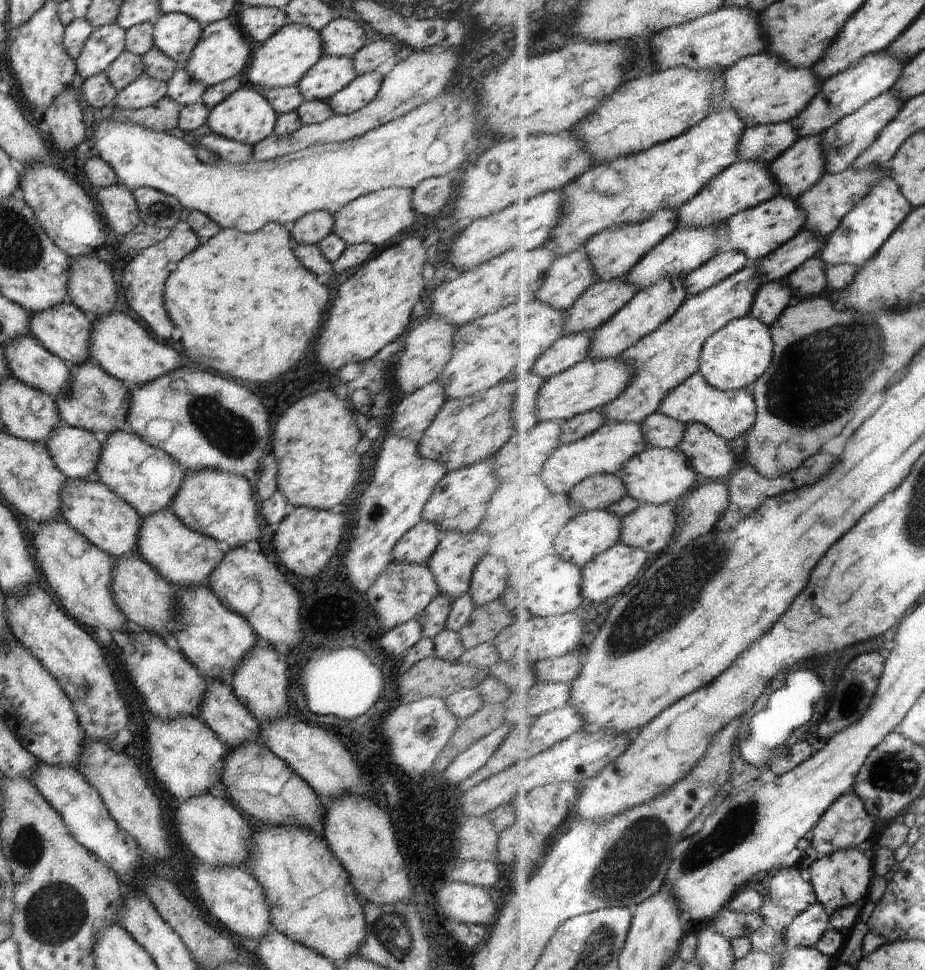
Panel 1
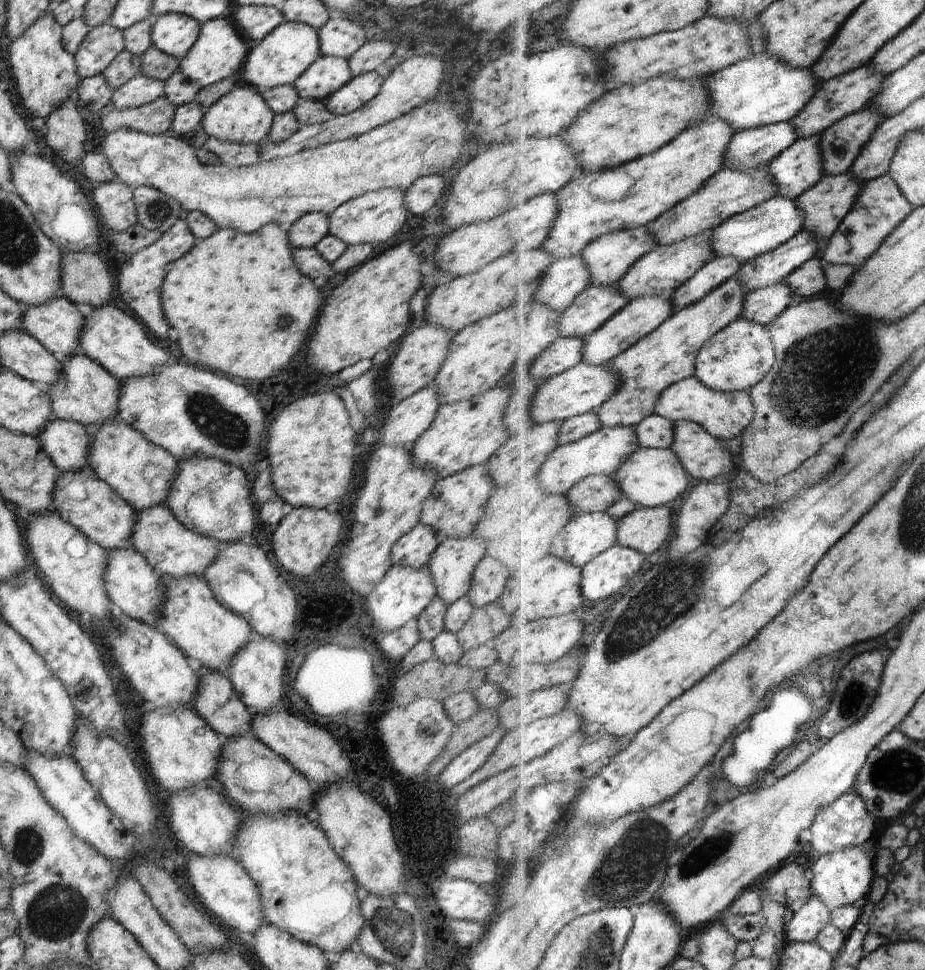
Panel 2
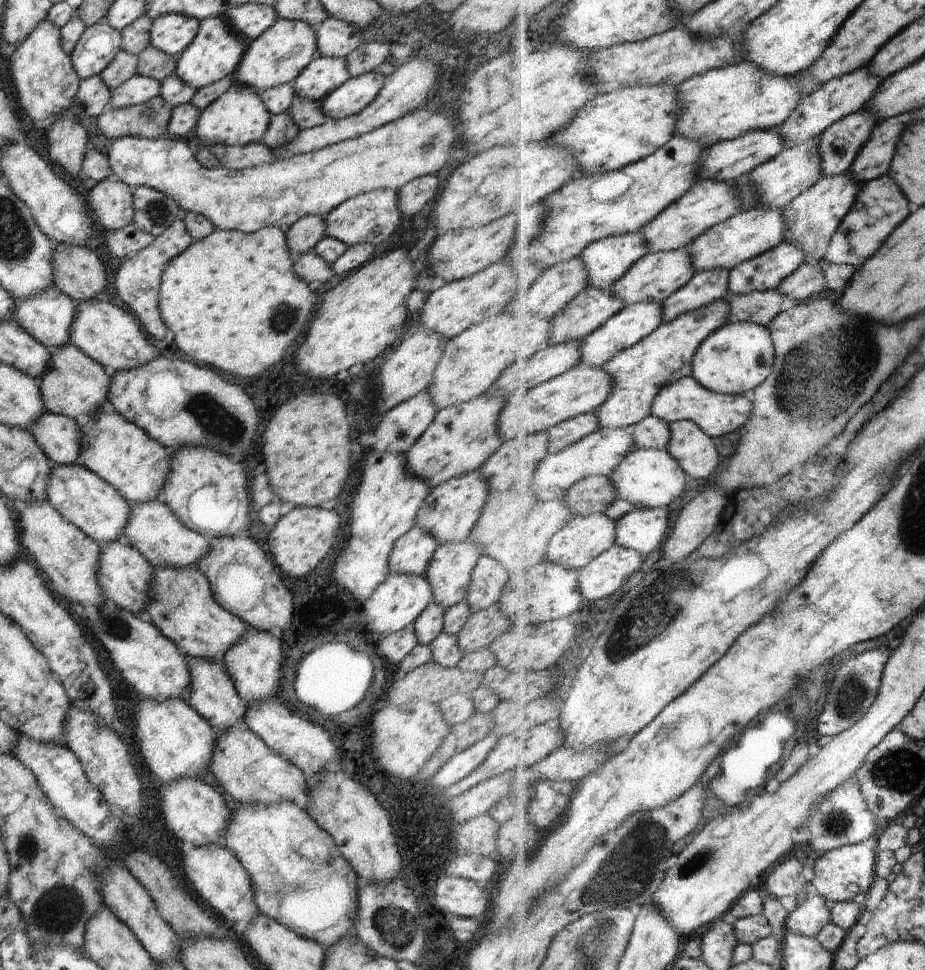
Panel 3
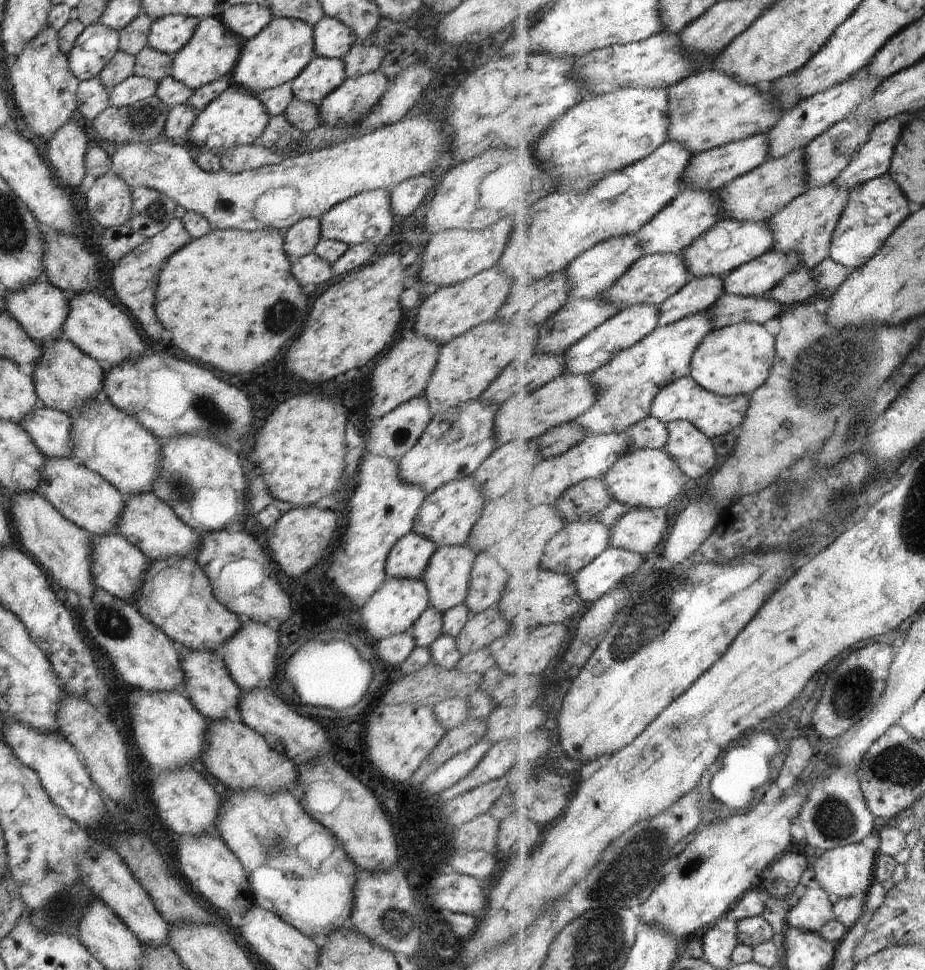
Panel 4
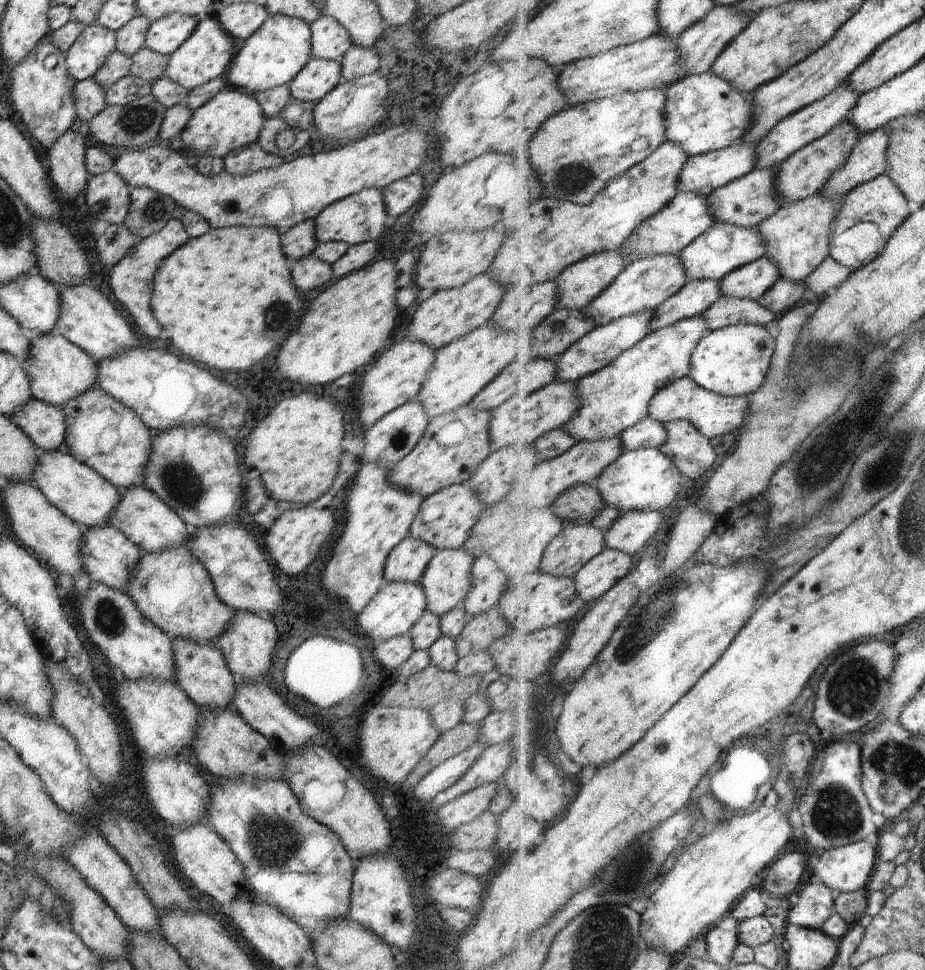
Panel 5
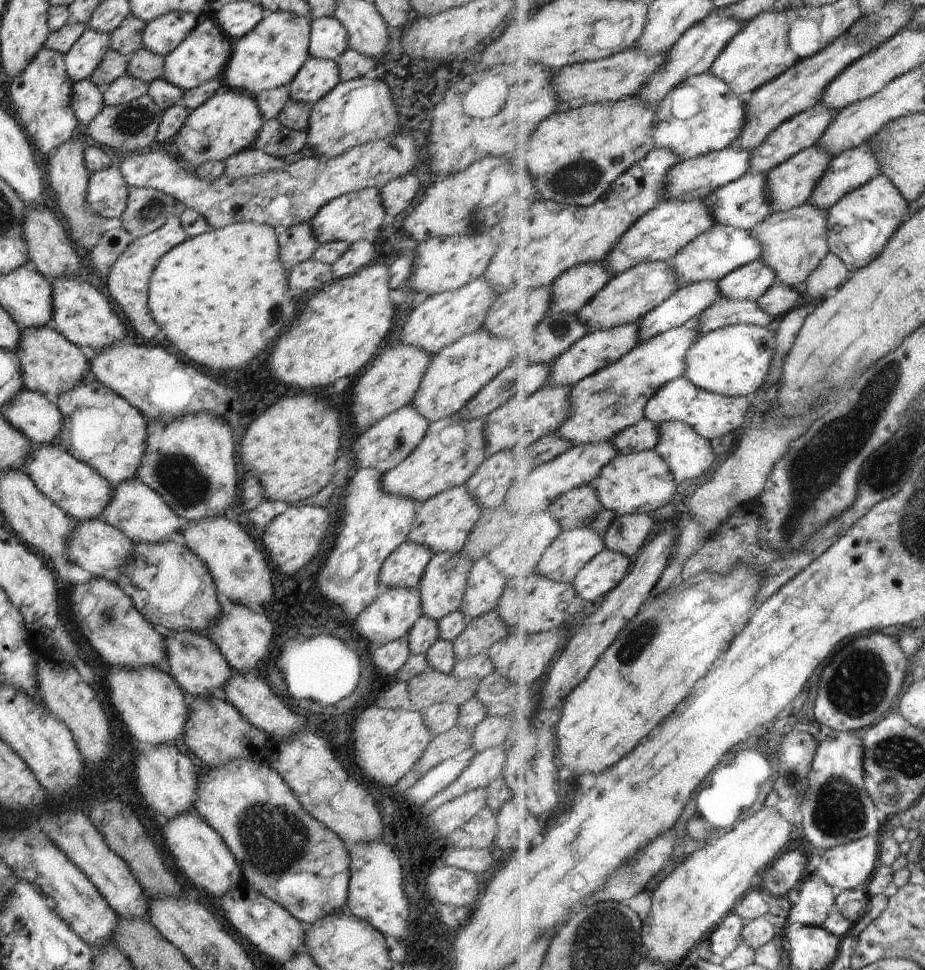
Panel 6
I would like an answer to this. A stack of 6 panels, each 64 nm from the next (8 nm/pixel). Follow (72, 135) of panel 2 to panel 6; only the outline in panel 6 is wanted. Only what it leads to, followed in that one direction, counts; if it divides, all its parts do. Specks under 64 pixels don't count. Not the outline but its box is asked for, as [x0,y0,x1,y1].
[47,135,102,250]

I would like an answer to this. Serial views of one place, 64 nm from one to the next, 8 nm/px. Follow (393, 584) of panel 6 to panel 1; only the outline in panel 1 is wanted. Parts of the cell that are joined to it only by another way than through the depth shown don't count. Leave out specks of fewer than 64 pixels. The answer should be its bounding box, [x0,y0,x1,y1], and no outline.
[393,519,443,564]

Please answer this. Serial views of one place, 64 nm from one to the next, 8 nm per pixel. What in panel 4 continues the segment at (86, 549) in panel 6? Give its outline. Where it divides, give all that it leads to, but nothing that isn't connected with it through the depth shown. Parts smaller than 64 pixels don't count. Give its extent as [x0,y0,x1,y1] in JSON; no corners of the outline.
[90,531,148,605]

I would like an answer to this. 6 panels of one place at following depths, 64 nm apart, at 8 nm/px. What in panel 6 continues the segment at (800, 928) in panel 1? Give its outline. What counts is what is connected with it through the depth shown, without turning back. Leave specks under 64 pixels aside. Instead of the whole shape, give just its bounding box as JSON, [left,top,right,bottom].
[791,876,838,927]

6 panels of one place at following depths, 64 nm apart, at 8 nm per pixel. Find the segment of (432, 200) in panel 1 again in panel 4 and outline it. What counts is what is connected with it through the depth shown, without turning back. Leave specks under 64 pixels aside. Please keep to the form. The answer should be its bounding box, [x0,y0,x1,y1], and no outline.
[390,174,436,218]

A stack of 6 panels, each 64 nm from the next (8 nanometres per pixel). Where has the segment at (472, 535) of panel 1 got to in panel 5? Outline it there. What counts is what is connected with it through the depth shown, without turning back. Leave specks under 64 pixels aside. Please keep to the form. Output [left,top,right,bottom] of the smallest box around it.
[421,547,474,617]

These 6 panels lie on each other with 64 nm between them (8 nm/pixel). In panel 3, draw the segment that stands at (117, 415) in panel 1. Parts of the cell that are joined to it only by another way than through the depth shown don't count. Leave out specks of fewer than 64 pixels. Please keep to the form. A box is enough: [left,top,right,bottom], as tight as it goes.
[38,343,111,421]

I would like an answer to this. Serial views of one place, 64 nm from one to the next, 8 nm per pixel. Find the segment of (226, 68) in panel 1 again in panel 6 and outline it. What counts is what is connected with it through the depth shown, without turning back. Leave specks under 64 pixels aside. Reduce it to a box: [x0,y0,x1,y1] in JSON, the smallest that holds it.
[163,14,232,91]

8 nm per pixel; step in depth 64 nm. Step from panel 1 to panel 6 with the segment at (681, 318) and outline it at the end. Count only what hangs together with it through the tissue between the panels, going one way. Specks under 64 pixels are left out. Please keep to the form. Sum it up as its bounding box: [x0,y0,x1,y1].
[558,318,702,444]

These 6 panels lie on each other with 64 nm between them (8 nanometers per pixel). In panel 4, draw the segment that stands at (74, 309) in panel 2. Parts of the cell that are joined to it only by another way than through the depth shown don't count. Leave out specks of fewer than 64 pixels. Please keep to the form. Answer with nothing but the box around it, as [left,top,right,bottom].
[4,282,70,342]

